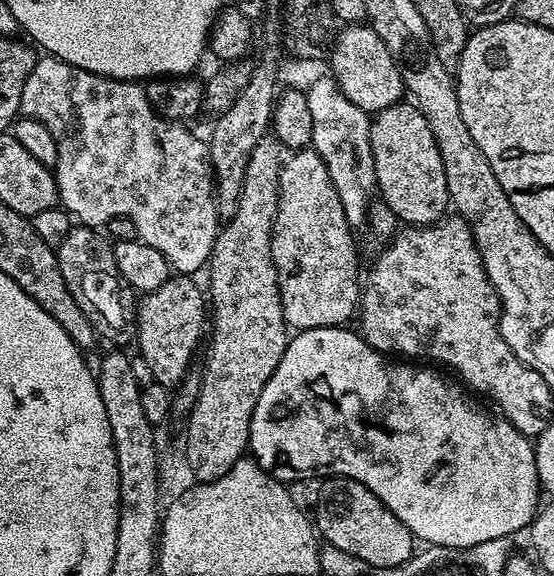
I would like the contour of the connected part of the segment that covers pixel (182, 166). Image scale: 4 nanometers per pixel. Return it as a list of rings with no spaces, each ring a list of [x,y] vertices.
[[[43,56],[36,61],[33,72],[29,72],[29,80],[25,80],[19,114],[25,118],[41,120],[41,124],[45,124],[45,128],[49,128],[49,132],[53,132],[53,140],[57,144],[57,160],[53,167],[55,183],[59,185],[59,201],[72,219],[92,228],[106,227],[107,222],[114,218],[133,220],[139,233],[138,241],[149,244],[149,248],[157,248],[157,252],[161,252],[161,256],[165,256],[172,271],[179,276],[198,275],[198,270],[202,266],[204,269],[210,263],[211,249],[215,243],[215,237],[219,235],[221,229],[221,218],[219,222],[218,216],[215,215],[215,206],[211,203],[211,198],[213,200],[213,195],[216,193],[216,181],[211,169],[208,143],[203,138],[199,139],[193,131],[186,130],[187,126],[182,121],[171,121],[157,114],[140,83],[122,82],[116,78],[97,76],[93,72],[85,72],[85,68],[77,68],[59,58]]]

